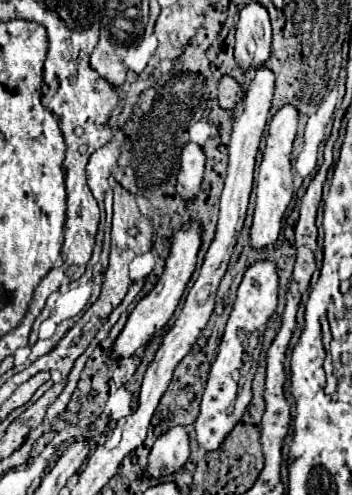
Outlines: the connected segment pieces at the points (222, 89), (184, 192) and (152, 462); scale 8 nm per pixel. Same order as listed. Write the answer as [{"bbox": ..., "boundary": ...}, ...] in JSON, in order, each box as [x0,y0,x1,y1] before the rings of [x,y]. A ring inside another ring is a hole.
[{"bbox":[218,76,242,110],"boundary":[[[222,76],[218,82],[218,102],[222,108],[232,110],[242,100],[242,88],[232,76]]]},{"bbox":[176,142,204,200],"boundary":[[[188,142],[182,152],[182,168],[176,184],[176,190],[184,200],[192,200],[198,194],[204,176],[204,164],[204,148],[200,144]]]},{"bbox":[144,426,190,478],"boundary":[[[174,426],[162,434],[150,448],[144,478],[162,478],[178,472],[190,456],[190,438],[184,426]]]}]

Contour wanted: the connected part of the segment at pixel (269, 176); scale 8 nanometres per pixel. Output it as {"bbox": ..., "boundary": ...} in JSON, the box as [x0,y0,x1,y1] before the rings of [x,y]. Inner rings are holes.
{"bbox":[250,104,298,250],"boundary":[[[284,104],[272,118],[268,126],[266,150],[262,154],[262,164],[258,172],[256,186],[256,208],[254,208],[254,224],[250,230],[250,244],[256,250],[276,244],[282,228],[282,216],[292,200],[292,144],[298,132],[298,110],[292,104]]]}

